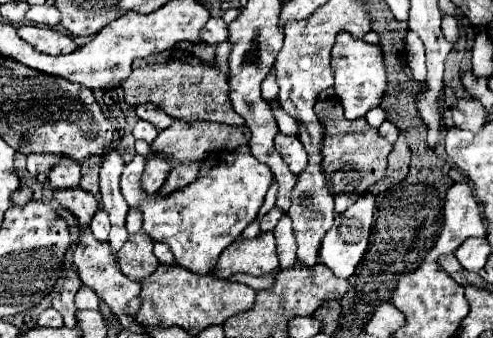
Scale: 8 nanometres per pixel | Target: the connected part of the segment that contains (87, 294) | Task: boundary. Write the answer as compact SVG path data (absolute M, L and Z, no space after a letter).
M81 287L75 297L77 309L99 309L99 297L89 287Z

